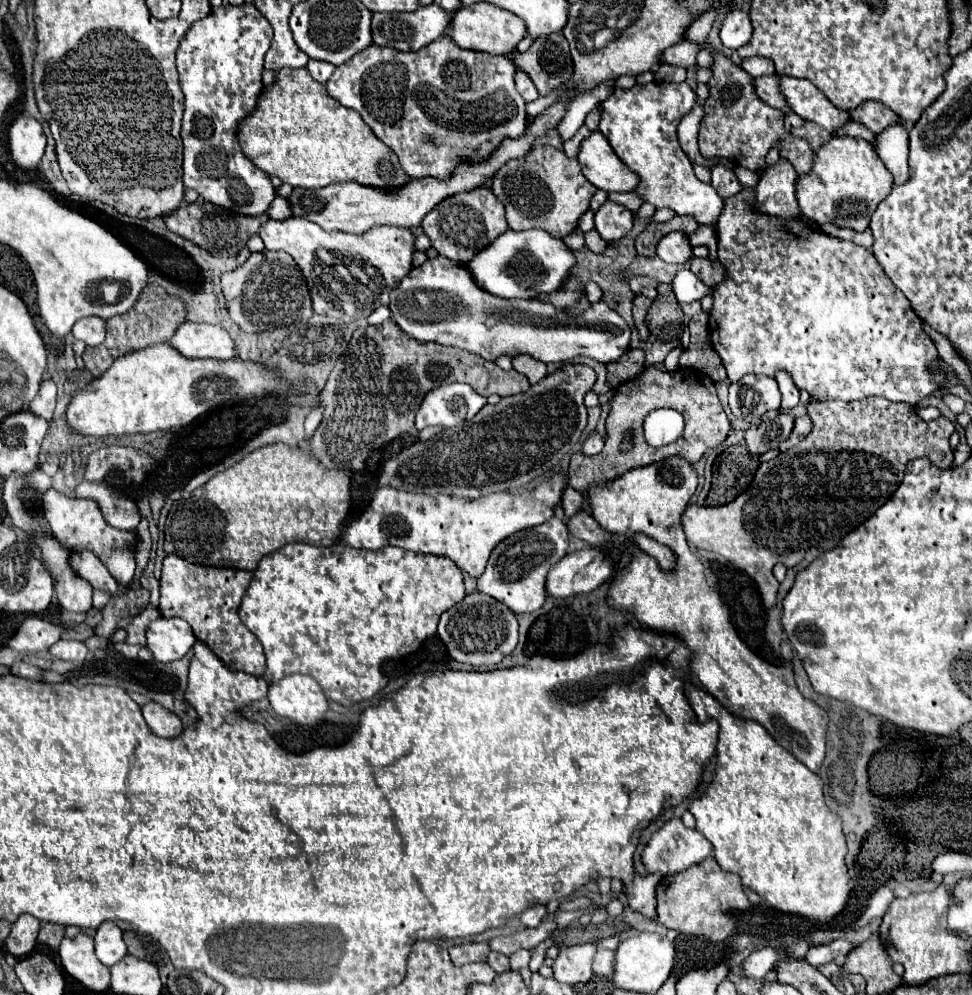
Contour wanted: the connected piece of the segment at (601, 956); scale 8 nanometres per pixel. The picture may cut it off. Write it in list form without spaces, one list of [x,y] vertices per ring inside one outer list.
[[[598,950],[594,956],[594,962],[592,962],[594,974],[610,978],[612,976],[612,956],[614,956],[612,950]]]

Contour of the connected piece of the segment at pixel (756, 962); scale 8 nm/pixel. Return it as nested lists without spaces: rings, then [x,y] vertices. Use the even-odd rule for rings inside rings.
[[[760,948],[752,952],[744,960],[744,974],[752,978],[764,978],[768,972],[772,972],[772,956],[776,956],[776,948]]]

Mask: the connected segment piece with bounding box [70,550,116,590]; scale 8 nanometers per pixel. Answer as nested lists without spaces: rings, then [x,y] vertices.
[[[90,550],[74,552],[70,564],[72,564],[74,572],[80,574],[84,580],[88,580],[94,588],[108,590],[108,586],[110,586],[110,590],[116,590],[116,580],[110,576],[106,566]]]

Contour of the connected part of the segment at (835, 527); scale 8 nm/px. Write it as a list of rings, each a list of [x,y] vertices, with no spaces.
[[[884,398],[856,402],[826,400],[818,404],[810,402],[808,416],[814,420],[812,432],[800,444],[780,452],[774,460],[762,462],[752,484],[742,494],[724,506],[692,504],[686,508],[682,520],[688,542],[692,542],[696,548],[722,554],[726,560],[756,580],[766,608],[776,604],[778,580],[774,578],[772,568],[778,562],[784,566],[796,566],[808,548],[824,540],[840,540],[856,526],[866,522],[896,492],[910,460],[926,456],[938,468],[950,468],[954,462],[954,452],[948,444],[954,424],[944,416],[930,422],[920,420],[912,414],[912,406],[908,404],[892,404]]]

